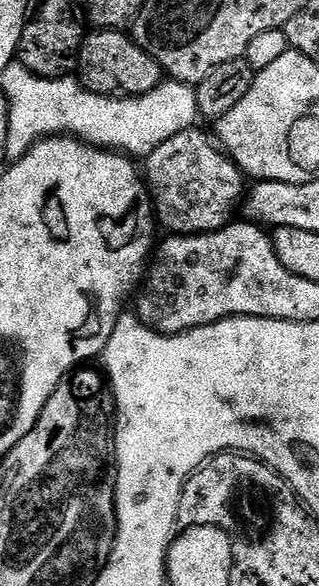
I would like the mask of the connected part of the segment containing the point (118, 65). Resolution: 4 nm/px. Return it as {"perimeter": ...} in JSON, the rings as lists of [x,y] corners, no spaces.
{"perimeter":[[[95,29],[92,32],[84,38],[77,60],[77,78],[88,91],[110,99],[138,99],[164,82],[158,61],[141,49],[130,34],[119,29]]]}

